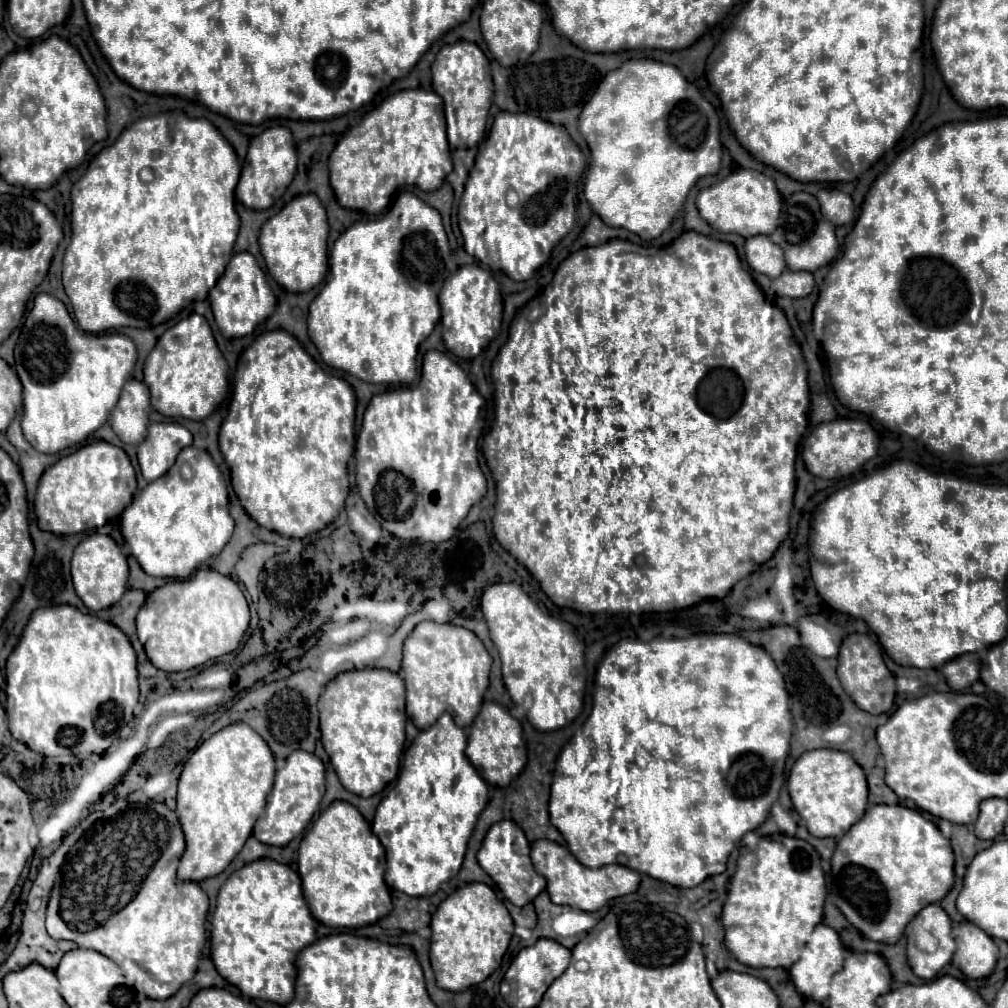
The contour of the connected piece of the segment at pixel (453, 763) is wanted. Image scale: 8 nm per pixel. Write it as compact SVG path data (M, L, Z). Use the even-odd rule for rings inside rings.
M443 713L435 725L421 731L403 757L403 769L397 777L395 787L381 799L375 821L373 821L373 833L379 837L381 845L387 853L387 871L385 871L385 883L391 889L403 891L413 897L421 895L433 895L453 873L459 871L467 841L471 837L471 831L477 823L479 813L487 805L487 783L481 779L477 769L469 763L465 757L467 737L463 729L459 729L453 723L453 717L449 713Z

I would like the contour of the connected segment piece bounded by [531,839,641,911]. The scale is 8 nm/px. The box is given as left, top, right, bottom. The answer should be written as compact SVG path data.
M547 839L535 841L531 845L531 859L533 859L533 865L537 867L537 871L541 875L545 875L545 879L547 879L547 893L549 893L551 901L557 905L569 905L569 907L581 909L581 911L597 911L615 897L635 893L639 887L639 881L641 881L641 875L637 871L617 865L617 863L605 865L599 869L589 869L589 867L581 865L567 847L561 847Z

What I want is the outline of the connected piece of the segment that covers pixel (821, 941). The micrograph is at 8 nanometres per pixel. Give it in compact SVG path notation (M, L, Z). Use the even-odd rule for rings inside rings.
M819 923L815 927L815 931L811 933L811 939L807 941L807 945L805 945L799 961L793 963L791 969L789 969L791 979L793 979L793 983L797 987L797 991L803 997L807 997L807 999L823 1003L829 997L831 977L833 977L833 973L837 973L843 967L843 959L845 959L845 947L843 947L837 931L833 931L825 923Z

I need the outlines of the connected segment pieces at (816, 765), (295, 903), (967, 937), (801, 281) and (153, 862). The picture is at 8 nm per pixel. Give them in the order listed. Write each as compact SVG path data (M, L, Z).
M813 749L803 753L789 773L787 789L795 811L805 819L809 833L815 837L843 837L867 809L865 773L845 751Z
M257 859L237 869L219 889L217 907L211 915L211 959L217 971L245 997L285 1005L295 995L295 955L315 941L315 919L303 899L299 875L273 859Z
M969 921L959 923L953 929L953 935L955 935L957 949L951 963L971 979L989 977L999 957L999 949L995 941L985 931L981 931L975 923Z
M785 269L777 279L773 279L771 289L779 295L779 297L805 297L811 293L815 281L813 275L809 271L789 271Z
M149 803L145 807L131 805L125 811L121 811L117 817L101 819L101 821L93 823L83 833L83 837L77 841L77 845L71 847L71 851L65 857L65 863L61 867L61 875L59 875L59 879L51 891L49 905L47 905L47 933L53 939L75 941L81 949L93 949L93 951L109 957L111 961L115 961L121 967L125 979L129 981L131 987L135 987L137 993L143 993L151 999L167 999L171 995L175 995L177 989L185 981L189 981L197 971L197 961L199 961L201 949L205 945L205 921L207 921L207 911L209 911L209 897L205 895L205 891L197 883L181 881L177 877L177 865L179 865L179 859L183 853L185 853L185 835L181 829L181 821L179 821L177 813L171 811L165 803Z

